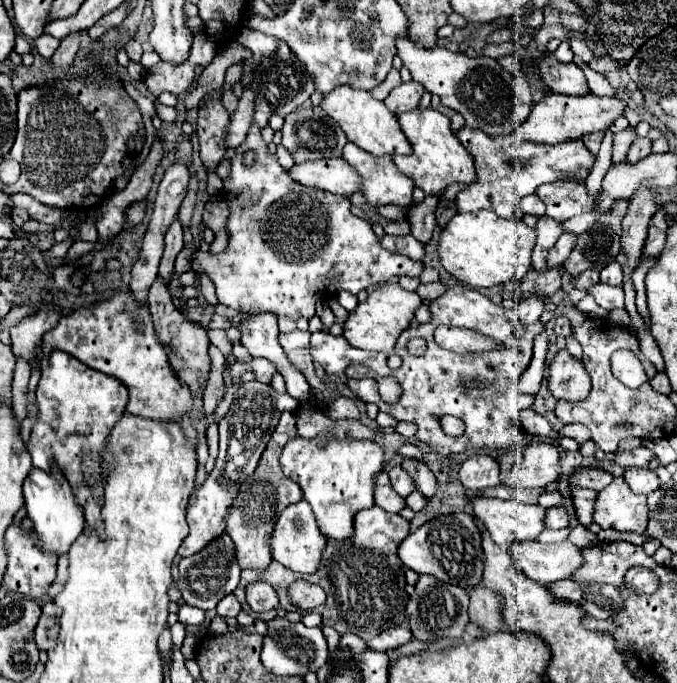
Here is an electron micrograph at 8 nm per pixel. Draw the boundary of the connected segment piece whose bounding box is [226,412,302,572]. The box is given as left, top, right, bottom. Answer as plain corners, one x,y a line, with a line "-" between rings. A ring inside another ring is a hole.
282,412
282,418
270,436
270,444
266,446
266,452
262,454
262,460
254,470
254,476
250,476
246,484
242,484
238,496
234,498
234,504
230,506
230,512
226,514
226,532
234,540
236,560
240,568
248,568
256,572
264,572
268,568
268,564
272,562
270,536
274,524
286,506
294,504
296,500
302,500
302,490
298,488
298,484
294,484
290,478
284,476
278,462
282,448
286,446
288,440
292,440
294,434
296,434
294,412

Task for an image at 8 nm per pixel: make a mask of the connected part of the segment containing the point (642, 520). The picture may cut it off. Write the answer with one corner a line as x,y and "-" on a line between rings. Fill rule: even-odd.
616,476
604,490
598,492
592,516
600,528
644,534
648,512
646,496
634,494
626,480

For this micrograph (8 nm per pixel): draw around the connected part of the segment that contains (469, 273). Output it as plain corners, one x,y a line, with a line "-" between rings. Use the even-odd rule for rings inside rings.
490,210
456,214
440,234
438,256
448,274
466,286
490,288
512,278
522,278
530,270
530,254
534,248
534,232
518,220
502,220

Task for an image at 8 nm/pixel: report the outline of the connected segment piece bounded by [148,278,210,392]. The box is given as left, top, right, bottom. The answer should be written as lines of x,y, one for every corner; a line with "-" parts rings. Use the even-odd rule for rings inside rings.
160,278
154,282
154,286
148,292
148,308
152,314
152,322
154,322
158,342
166,348
172,372
192,392
198,392
200,386
206,386
208,374
210,374
210,356
208,356
210,340
206,336
206,330
200,324
186,320
186,316
172,304
172,296

